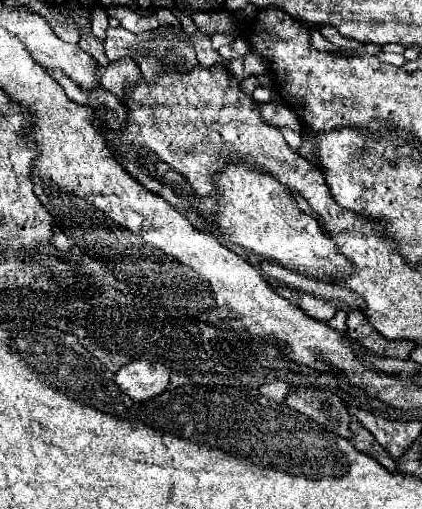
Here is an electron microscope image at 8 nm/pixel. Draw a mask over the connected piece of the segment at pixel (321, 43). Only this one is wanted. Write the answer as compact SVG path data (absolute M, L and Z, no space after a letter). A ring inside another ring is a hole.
M311 29L309 33L311 33L311 45L315 49L319 49L319 51L335 51L335 47L317 29Z

